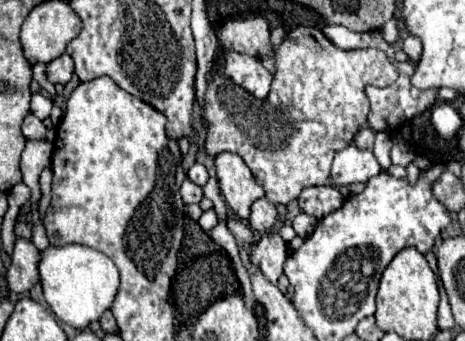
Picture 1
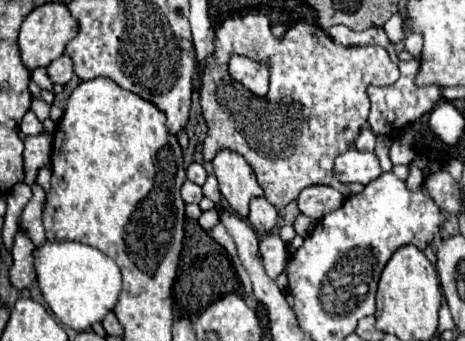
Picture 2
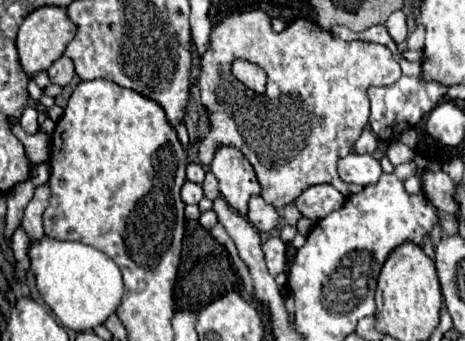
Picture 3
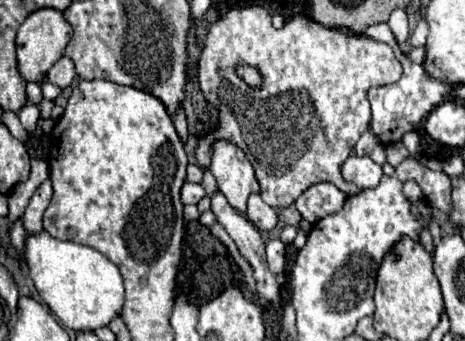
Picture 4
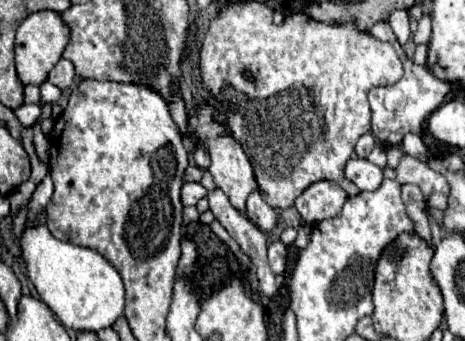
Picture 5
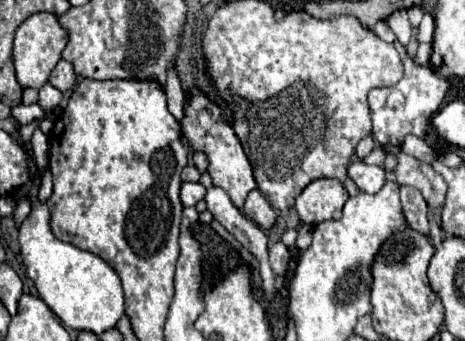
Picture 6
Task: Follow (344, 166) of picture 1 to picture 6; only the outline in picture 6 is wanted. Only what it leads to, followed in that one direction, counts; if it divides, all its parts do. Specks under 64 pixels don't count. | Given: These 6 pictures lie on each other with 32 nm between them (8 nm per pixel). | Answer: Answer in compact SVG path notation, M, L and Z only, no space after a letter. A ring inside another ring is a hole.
M352 160L348 164L348 176L356 182L362 192L378 192L384 186L384 168L366 164L364 160Z

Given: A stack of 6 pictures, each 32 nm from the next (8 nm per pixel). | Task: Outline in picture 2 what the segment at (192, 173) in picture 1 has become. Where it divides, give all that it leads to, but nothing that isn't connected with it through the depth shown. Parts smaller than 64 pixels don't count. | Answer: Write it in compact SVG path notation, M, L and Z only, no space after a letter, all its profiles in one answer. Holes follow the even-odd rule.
M196 162L188 166L186 176L188 176L188 180L192 180L192 182L194 182L194 184L198 184L198 186L204 186L204 182L206 182L206 178L208 178L208 174L206 174L204 166L202 166L202 164L196 164Z

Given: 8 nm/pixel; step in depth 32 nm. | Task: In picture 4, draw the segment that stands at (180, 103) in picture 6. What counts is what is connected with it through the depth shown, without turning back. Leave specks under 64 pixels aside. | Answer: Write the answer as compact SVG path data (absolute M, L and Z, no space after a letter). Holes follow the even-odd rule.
M180 108L180 110L176 112L176 116L174 116L174 126L176 126L178 136L186 142L186 140L188 140L188 130L186 130L186 116L184 116L182 108Z

